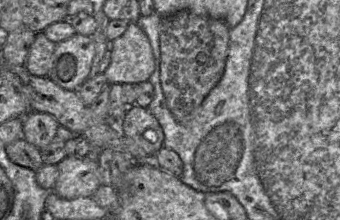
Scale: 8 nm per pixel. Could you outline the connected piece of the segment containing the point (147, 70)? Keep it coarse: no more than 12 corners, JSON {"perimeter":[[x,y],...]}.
{"perimeter":[[136,24],[111,43],[109,84],[149,81],[155,60]]}

